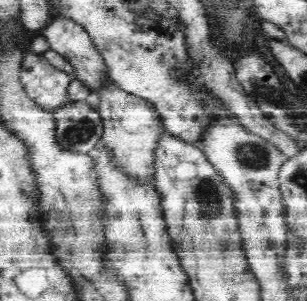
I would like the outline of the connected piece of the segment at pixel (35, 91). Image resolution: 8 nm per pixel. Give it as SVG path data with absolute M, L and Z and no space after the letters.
M29 51L24 56L21 78L28 95L51 111L69 102L71 74L55 68L41 54Z

